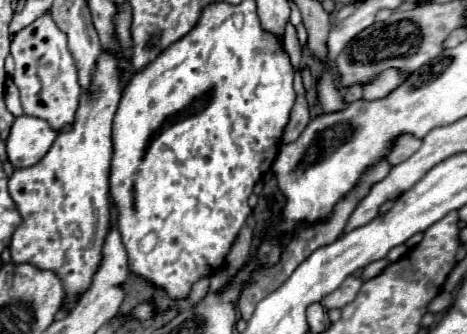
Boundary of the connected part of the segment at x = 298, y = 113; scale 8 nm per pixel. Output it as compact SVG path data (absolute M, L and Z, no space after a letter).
M300 70L294 75L294 90L296 92L296 104L292 108L290 122L288 122L288 126L284 130L284 136L282 136L284 144L290 144L292 140L296 140L300 136L300 132L306 128L306 124L310 122L310 112L308 112L308 102L306 102L306 90L302 86Z

